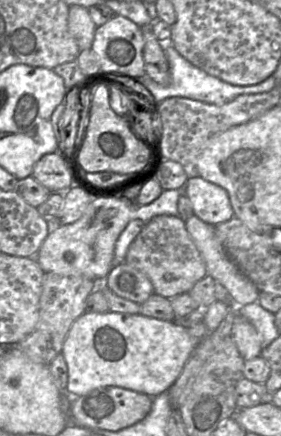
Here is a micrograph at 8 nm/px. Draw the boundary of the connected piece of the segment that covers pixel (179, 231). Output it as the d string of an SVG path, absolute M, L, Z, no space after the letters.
M159 215L152 218L129 246L125 263L149 278L154 294L168 299L188 293L207 275L205 262L186 230L185 220L179 216Z

